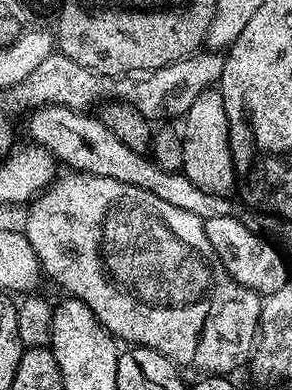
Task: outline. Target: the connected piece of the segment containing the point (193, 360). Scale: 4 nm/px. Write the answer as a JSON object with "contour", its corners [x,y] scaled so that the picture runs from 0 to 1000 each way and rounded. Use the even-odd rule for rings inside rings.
{"contour":[[[253,436],[226,446],[233,451],[205,449],[178,462],[116,513],[103,515],[89,536],[92,567],[72,577],[72,592],[89,605],[99,631],[113,631],[113,651],[127,651],[158,715],[205,728],[229,746],[219,751],[233,762],[291,774],[291,785],[318,795],[325,813],[360,833],[397,874],[438,872],[432,877],[438,885],[521,892],[551,910],[579,915],[606,938],[623,938],[630,946],[671,944],[682,959],[805,959],[791,954],[812,951],[829,933],[836,941],[856,926],[860,905],[880,879],[887,808],[901,772],[884,749],[825,733],[825,723],[812,723],[764,690],[760,672],[736,656],[729,631],[716,631],[699,564],[675,559],[675,549],[647,549],[637,538],[606,538],[606,528],[579,528],[579,518],[538,508],[538,497],[510,497],[510,487],[483,487],[483,477],[449,477],[442,467],[401,467],[401,456],[346,456],[332,446]]]}

